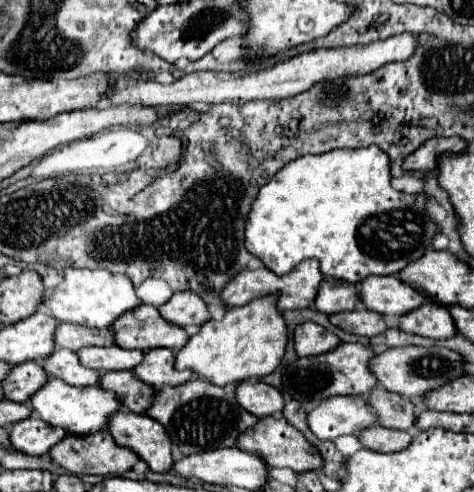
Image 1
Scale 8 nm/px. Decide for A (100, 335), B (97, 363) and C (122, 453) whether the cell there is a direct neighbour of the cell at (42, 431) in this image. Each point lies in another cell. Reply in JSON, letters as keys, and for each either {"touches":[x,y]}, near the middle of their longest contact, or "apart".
{"A":"apart","B":"apart","C":{"touches":[56,444]}}

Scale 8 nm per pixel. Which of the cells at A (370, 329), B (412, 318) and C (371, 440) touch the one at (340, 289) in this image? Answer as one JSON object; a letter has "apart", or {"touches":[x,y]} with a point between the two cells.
{"A":{"touches":[344,311]},"B":"apart","C":"apart"}

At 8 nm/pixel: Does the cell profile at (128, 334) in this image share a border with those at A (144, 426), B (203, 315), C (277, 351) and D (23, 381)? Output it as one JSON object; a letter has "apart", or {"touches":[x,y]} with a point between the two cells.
{"A":"apart","B":{"touches":[168,321]},"C":{"touches":[184,345]},"D":"apart"}

